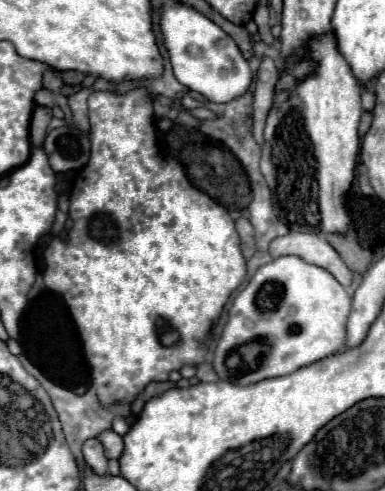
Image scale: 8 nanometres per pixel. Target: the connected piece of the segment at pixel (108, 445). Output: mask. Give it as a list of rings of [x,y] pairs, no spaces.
[[[104,431],[98,435],[98,439],[104,445],[104,455],[108,459],[120,459],[122,451],[124,451],[124,441],[120,435],[116,435],[114,431]]]

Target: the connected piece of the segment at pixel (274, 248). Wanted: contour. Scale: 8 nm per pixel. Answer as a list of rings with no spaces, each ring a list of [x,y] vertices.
[[[288,233],[288,235],[276,237],[270,243],[268,253],[272,255],[272,259],[282,257],[282,255],[296,255],[296,257],[304,259],[306,263],[324,267],[344,287],[352,283],[352,271],[340,259],[340,255],[334,251],[334,247],[316,233]]]

